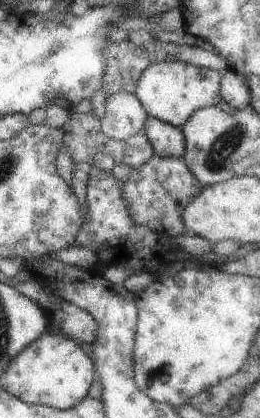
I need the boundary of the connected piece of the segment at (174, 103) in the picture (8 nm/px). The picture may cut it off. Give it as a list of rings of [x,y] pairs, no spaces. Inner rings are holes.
[[[160,61],[144,69],[134,93],[148,115],[181,127],[195,110],[220,102],[221,78],[222,73],[214,69],[182,61]]]

